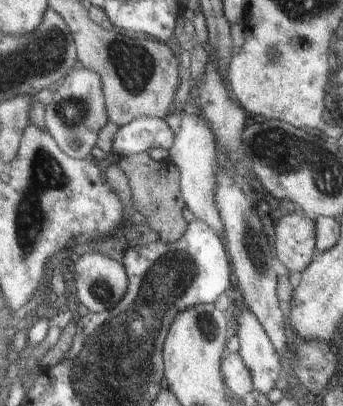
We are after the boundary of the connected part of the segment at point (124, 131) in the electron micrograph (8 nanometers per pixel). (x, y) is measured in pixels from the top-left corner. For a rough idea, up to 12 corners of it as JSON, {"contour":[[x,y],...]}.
{"contour":[[138,118],[120,127],[113,149],[132,156],[170,151],[175,132],[164,118]]}

